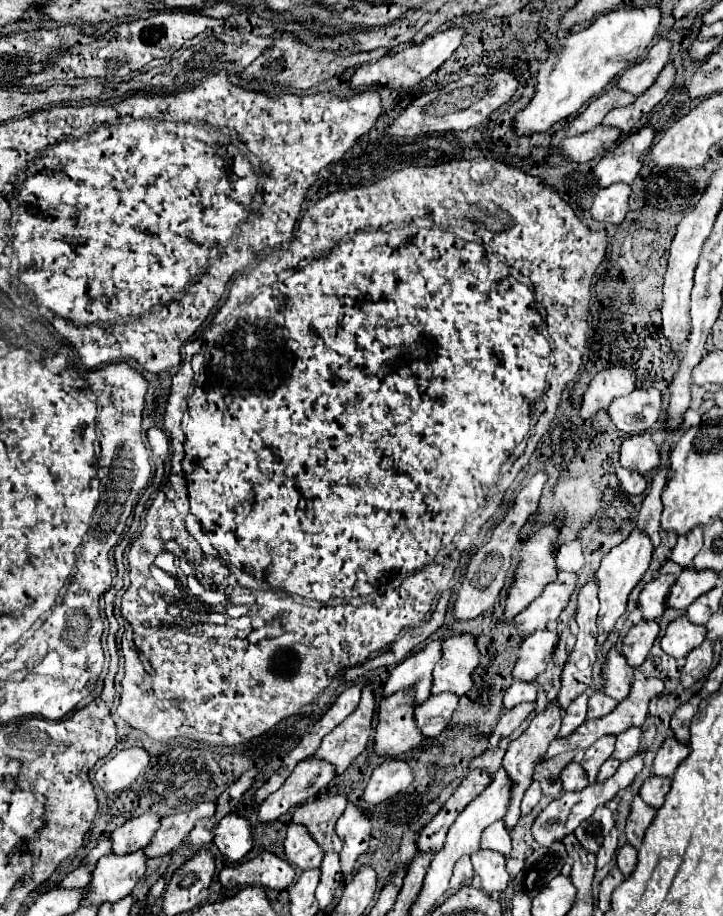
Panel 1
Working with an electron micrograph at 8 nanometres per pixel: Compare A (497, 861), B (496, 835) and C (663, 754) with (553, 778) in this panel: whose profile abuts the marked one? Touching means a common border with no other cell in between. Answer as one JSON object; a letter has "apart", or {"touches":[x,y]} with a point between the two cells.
{"A":"apart","B":"apart","C":"apart"}

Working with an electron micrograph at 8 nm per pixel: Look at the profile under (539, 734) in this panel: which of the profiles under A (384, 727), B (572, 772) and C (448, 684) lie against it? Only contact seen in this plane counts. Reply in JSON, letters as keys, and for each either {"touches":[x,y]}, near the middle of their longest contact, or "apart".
{"A":"apart","B":"apart","C":"apart"}

